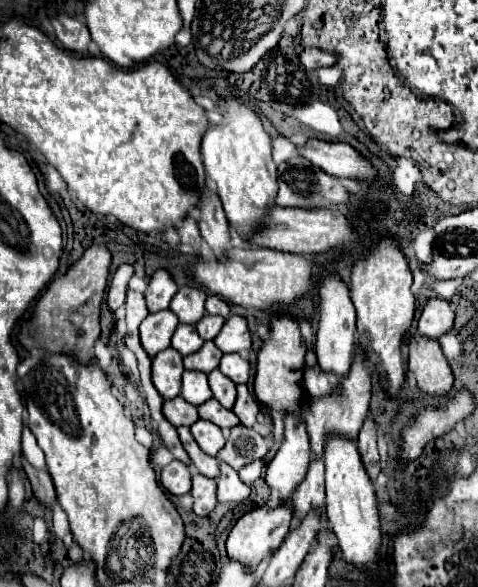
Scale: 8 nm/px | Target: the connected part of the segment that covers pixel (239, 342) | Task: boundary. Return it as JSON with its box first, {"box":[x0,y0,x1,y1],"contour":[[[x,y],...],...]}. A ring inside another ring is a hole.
{"box":[213,316,251,354],"contour":[[[231,316],[223,324],[219,336],[213,342],[223,354],[229,354],[229,352],[243,352],[245,354],[245,352],[249,352],[251,334],[247,328],[247,320],[241,316]]]}

